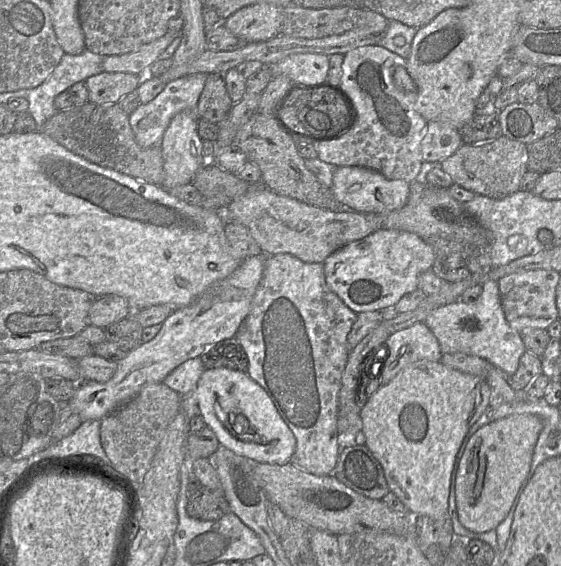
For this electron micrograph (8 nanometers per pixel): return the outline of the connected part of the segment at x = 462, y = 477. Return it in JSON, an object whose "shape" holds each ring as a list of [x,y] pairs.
{"shape":[[[512,414],[490,422],[471,435],[456,471],[456,508],[460,523],[470,531],[494,530],[507,517],[531,469],[543,420],[533,414]]]}

